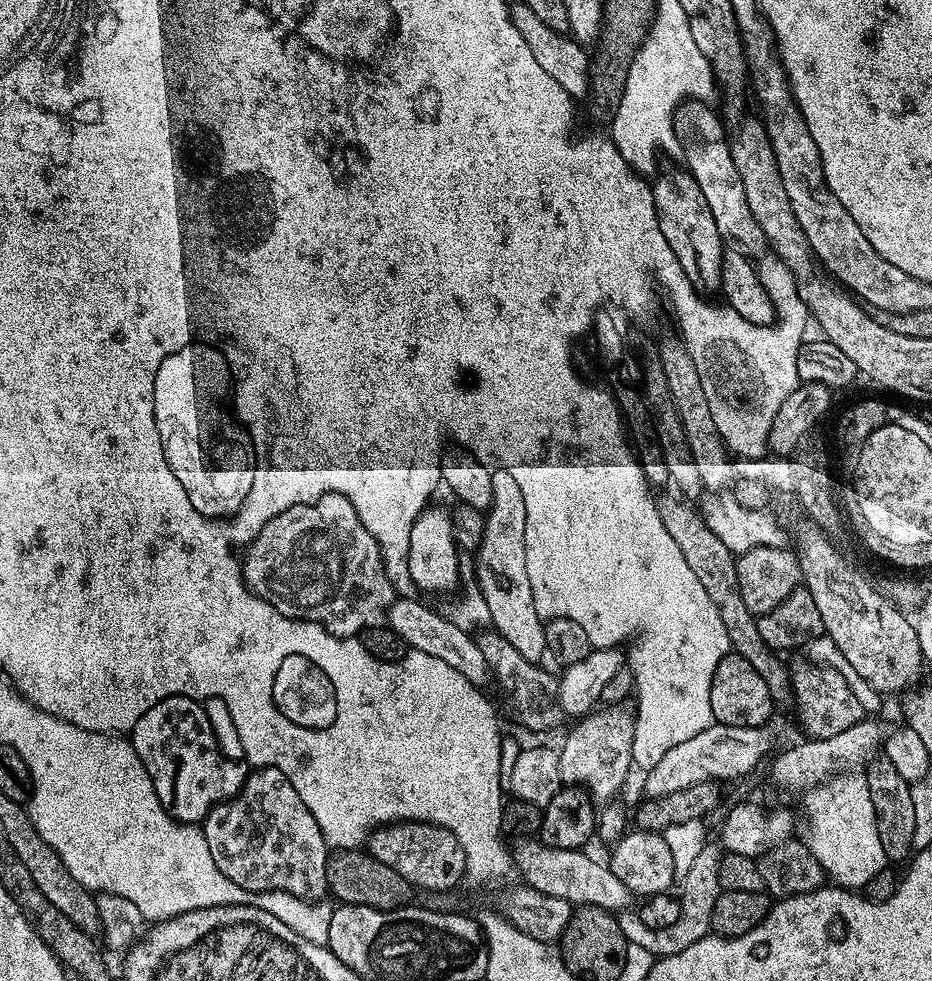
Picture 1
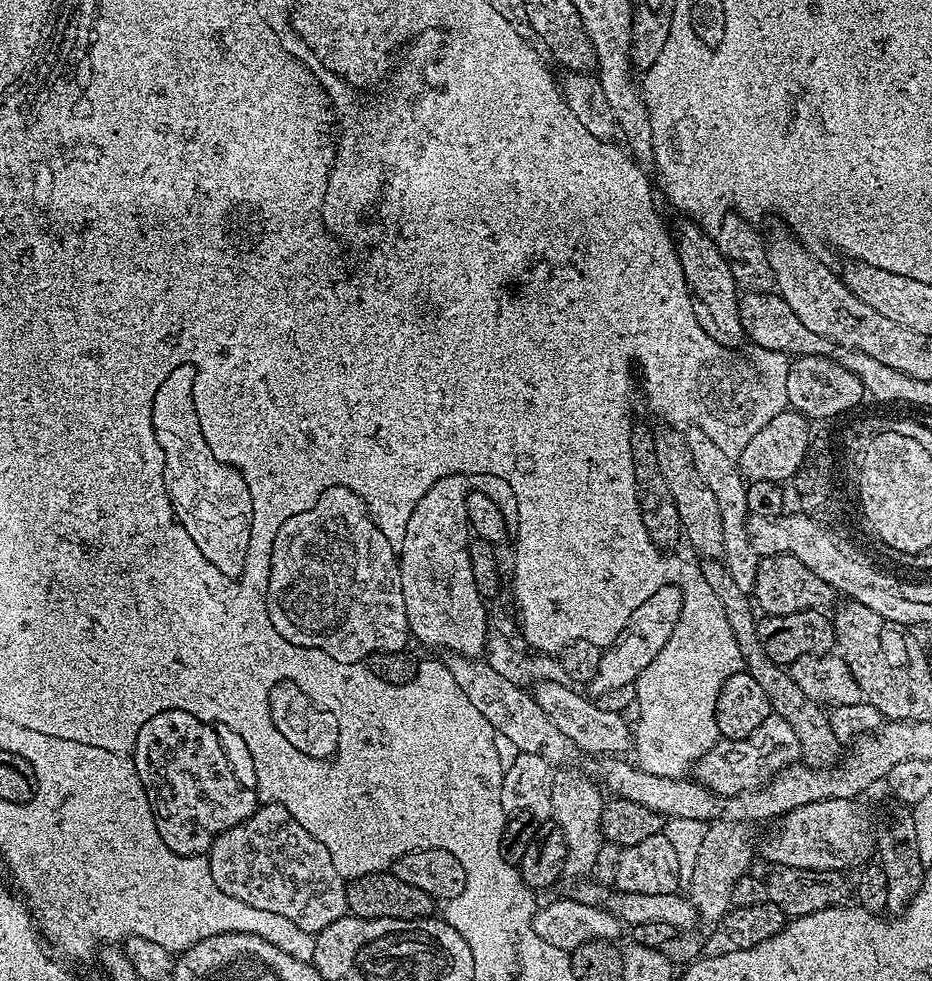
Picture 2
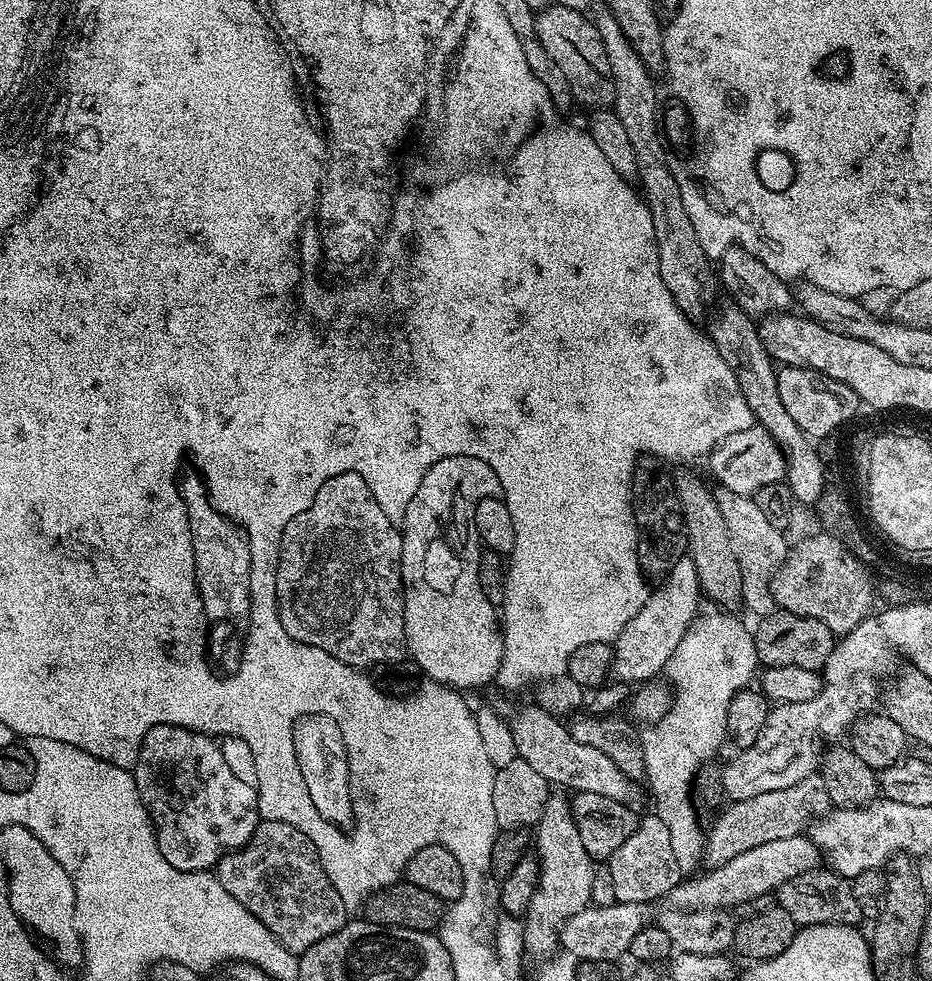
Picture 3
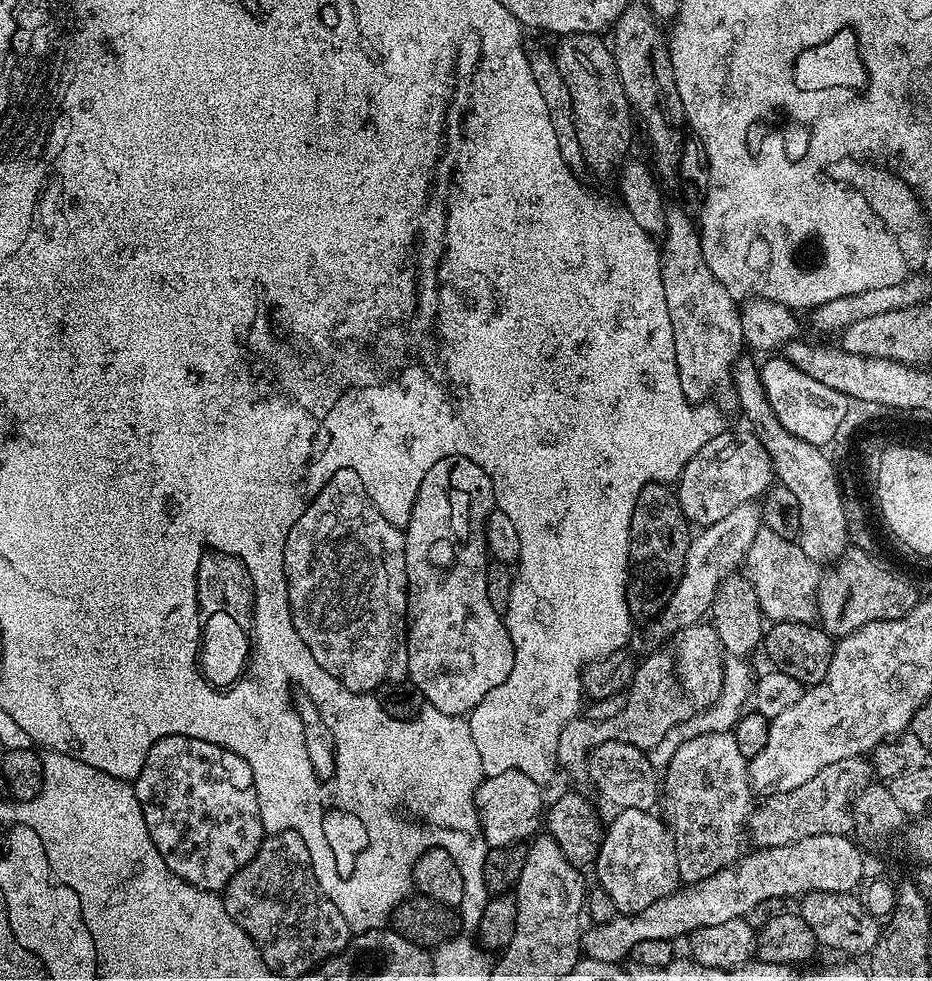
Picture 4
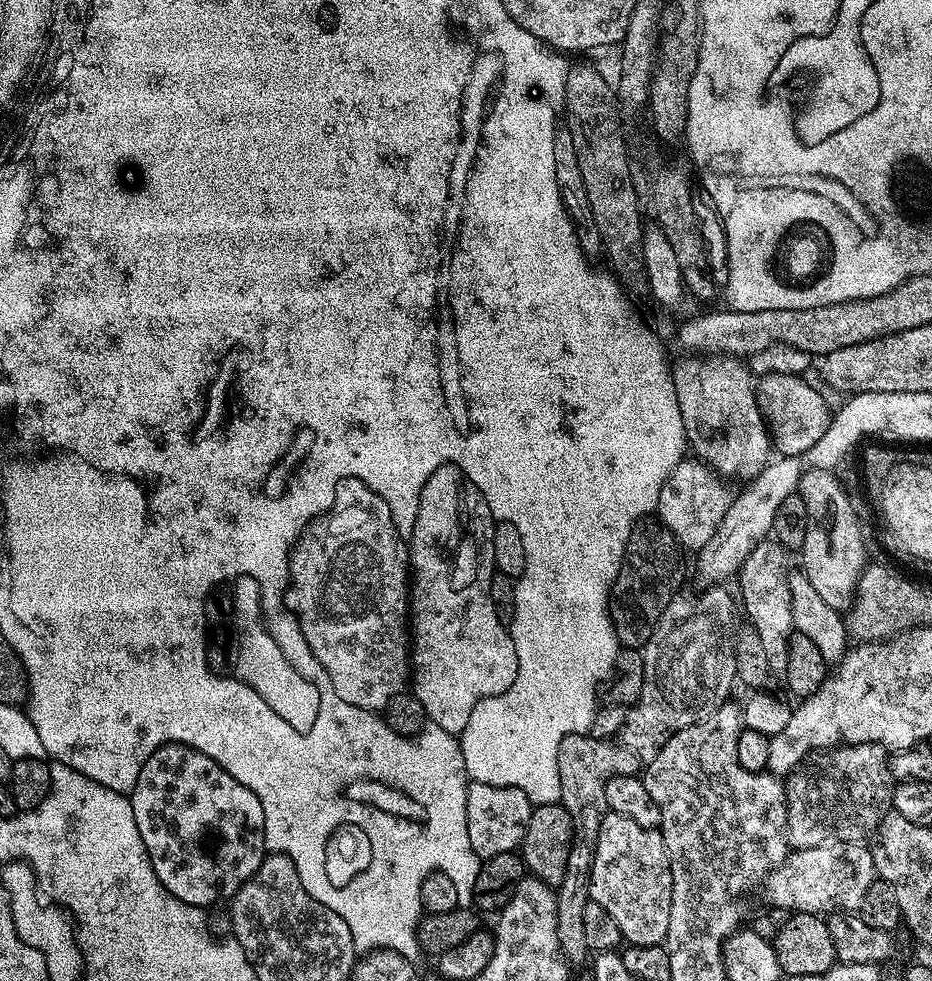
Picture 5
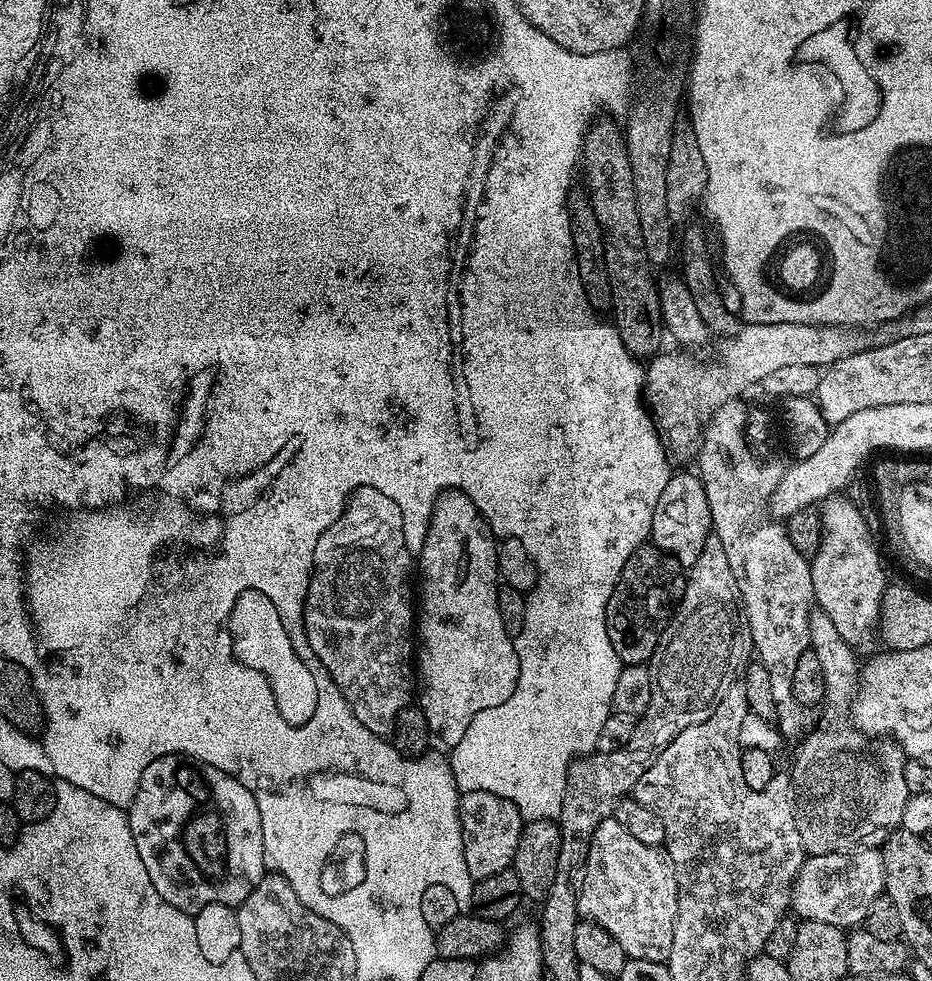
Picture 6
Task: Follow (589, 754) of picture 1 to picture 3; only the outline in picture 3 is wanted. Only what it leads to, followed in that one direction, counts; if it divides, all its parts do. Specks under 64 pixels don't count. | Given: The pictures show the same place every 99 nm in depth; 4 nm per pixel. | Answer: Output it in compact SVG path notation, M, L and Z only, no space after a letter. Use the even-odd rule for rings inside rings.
M553 795L546 802L542 818L534 825L534 855L540 862L540 881L522 920L522 939L525 953L529 957L548 958L557 951L560 927L571 916L592 904L591 886L597 867L592 856L586 854L582 838L578 838L578 826L567 799Z

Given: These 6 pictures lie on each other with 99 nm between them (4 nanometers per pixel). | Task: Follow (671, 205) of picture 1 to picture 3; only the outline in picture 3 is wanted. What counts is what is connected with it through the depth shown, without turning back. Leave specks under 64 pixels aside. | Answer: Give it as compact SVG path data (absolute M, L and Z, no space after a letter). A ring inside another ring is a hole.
M731 302L722 304L715 309L716 317L712 320L712 332L710 331L712 345L718 350L718 354L722 354L722 362L726 362L730 370L734 370L734 378L738 378L742 398L746 398L746 406L750 406L753 421L759 427L765 428L770 438L774 438L774 442L782 450L786 482L796 495L797 505L819 505L820 495L824 493L826 483L826 475L824 476L826 465L820 458L817 445L812 445L815 443L801 430L798 422L790 418L786 406L782 406L782 398L778 398L776 377L778 368L770 358L770 354L766 354L766 346L762 346L757 321L746 315L737 304Z

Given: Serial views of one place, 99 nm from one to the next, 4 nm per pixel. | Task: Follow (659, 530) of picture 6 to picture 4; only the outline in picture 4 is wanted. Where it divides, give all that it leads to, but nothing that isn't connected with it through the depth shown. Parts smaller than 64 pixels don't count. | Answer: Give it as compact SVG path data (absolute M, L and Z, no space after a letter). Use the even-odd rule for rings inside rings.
M725 430L710 438L710 442L706 442L690 462L686 462L674 491L689 525L707 526L722 522L730 510L763 497L773 483L772 463L756 433Z

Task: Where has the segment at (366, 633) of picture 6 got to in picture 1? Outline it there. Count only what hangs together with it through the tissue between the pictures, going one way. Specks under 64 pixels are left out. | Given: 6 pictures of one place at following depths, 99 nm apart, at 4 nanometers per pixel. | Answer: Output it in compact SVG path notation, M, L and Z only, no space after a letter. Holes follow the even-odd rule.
M331 492L311 504L290 506L285 512L273 514L270 522L258 529L250 544L249 552L242 556L244 580L255 596L273 604L281 614L322 624L326 631L345 638L359 637L366 628L385 627L388 608L397 600L398 593L386 574L374 534L362 526L358 510L354 510L342 494ZM252 547L264 548L264 562L259 560L259 550Z

